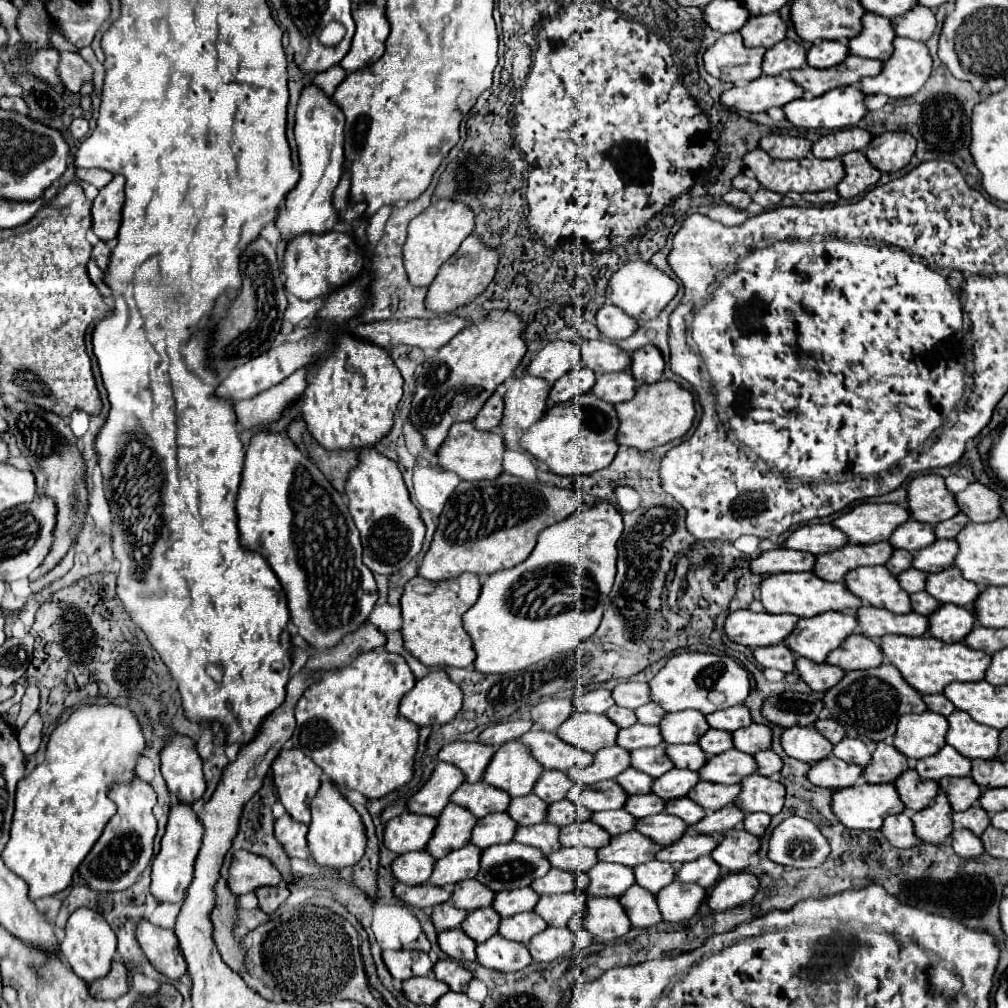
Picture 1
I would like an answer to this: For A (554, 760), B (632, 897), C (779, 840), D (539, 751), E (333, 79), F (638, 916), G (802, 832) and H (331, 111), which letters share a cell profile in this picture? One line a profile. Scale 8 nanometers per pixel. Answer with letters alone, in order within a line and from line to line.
A D
B F
C G
E
H

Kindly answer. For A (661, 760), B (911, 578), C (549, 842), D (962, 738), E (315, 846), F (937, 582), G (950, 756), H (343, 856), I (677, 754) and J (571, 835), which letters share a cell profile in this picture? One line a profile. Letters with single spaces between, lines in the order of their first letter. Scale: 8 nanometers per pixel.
A
B
C
D
E H
F
G
I
J

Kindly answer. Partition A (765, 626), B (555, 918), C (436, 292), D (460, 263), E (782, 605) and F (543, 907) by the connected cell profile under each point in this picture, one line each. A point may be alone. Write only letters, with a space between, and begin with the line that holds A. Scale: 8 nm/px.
A
B F
C D
E

